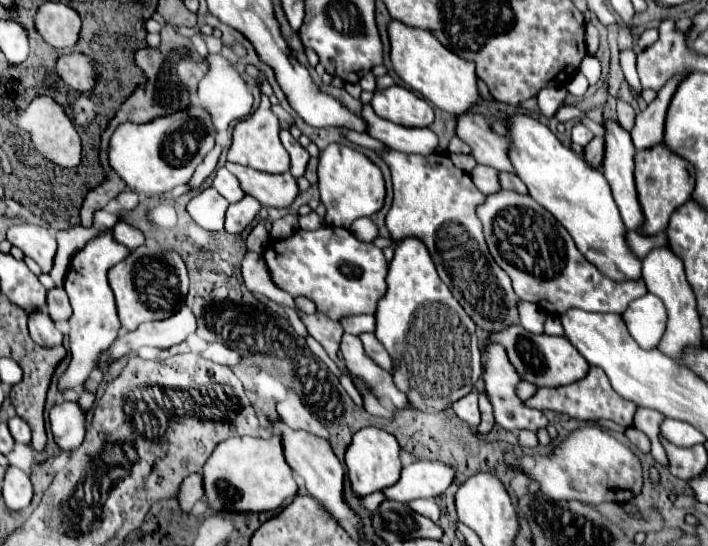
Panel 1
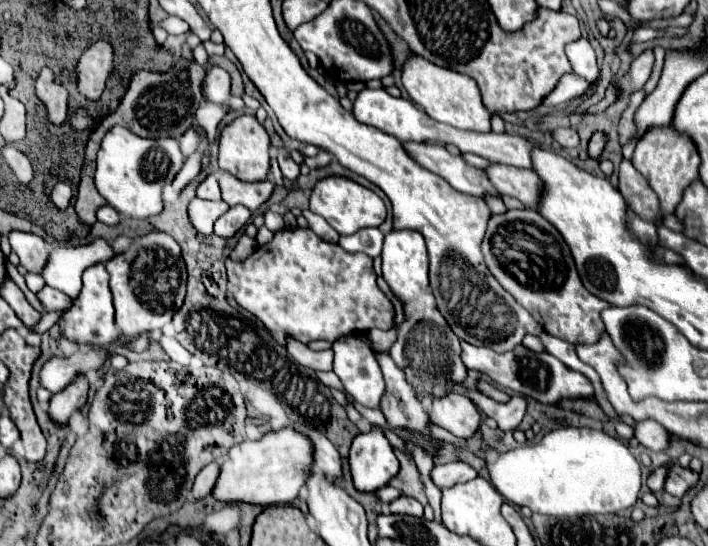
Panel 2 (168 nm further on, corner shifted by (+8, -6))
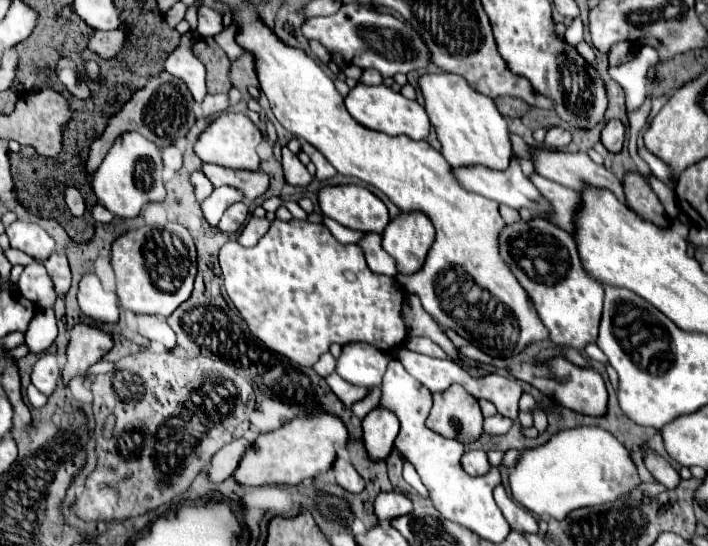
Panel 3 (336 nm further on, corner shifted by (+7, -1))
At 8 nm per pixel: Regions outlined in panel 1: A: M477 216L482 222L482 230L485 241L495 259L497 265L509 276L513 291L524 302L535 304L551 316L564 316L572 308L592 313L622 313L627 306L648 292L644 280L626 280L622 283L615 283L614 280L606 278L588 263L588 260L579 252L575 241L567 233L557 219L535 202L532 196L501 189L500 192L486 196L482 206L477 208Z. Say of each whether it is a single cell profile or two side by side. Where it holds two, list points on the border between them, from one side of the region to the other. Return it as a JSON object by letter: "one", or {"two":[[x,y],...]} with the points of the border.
{"A":"one"}

